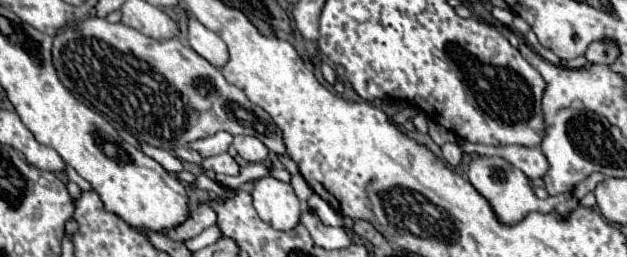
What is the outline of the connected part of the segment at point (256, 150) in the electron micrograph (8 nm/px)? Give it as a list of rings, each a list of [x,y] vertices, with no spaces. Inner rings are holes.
[[[238,135],[234,137],[234,147],[238,151],[238,155],[250,163],[260,163],[266,159],[268,155],[268,147],[256,139],[256,137],[244,137],[244,135]]]

